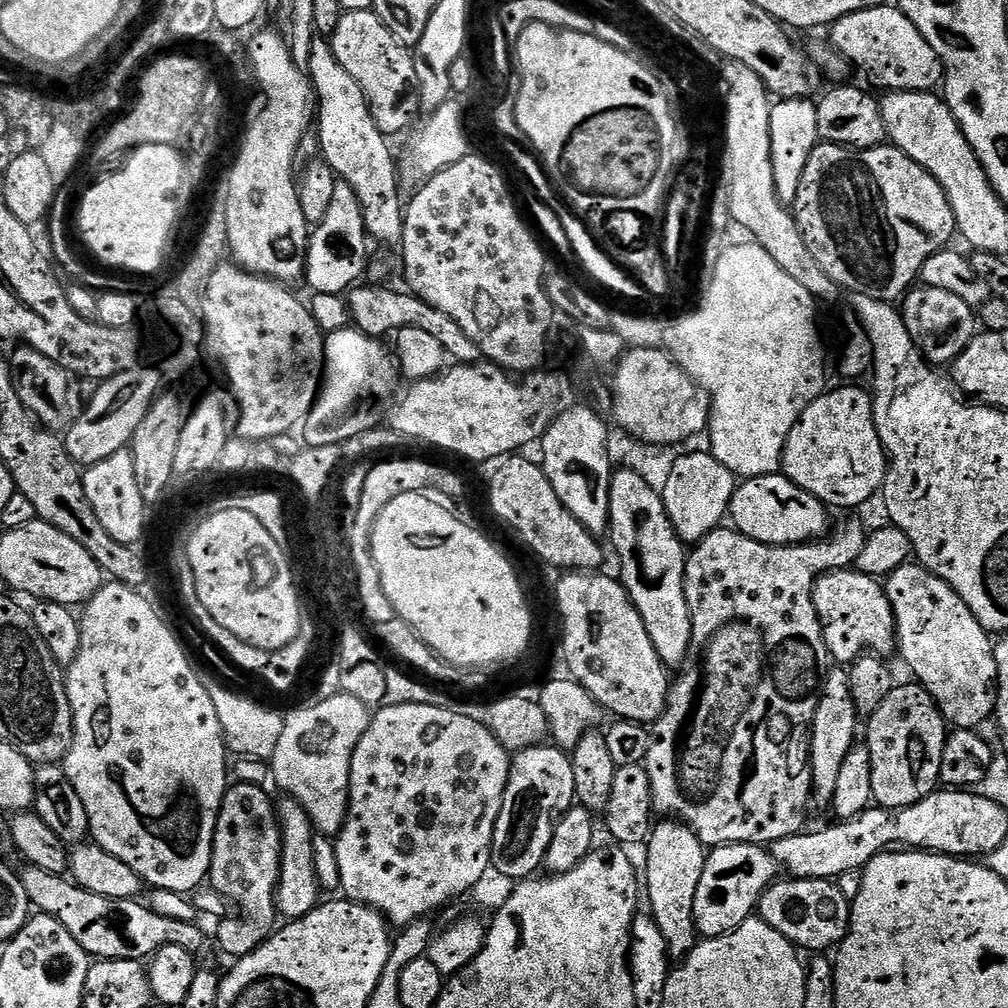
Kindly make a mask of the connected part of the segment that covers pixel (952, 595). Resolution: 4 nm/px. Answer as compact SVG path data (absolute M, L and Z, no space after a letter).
M909 562L898 566L898 570L894 570L886 577L886 591L888 601L893 610L893 616L896 619L896 646L898 656L904 659L904 664L913 672L915 679L920 687L925 688L934 698L934 702L940 707L940 713L945 721L953 729L979 729L996 711L996 659L994 658L994 640L982 625L978 622L978 618L974 618L974 614L970 614L970 606L966 606L966 602L962 602L962 598L958 598L958 594L949 584L942 582L942 578L938 578L930 570L923 568L918 562Z

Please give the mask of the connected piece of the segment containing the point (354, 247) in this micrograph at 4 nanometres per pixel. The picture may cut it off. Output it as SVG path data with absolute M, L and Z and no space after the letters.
M337 179L330 210L326 210L322 222L311 229L308 237L308 263L304 265L304 276L311 291L335 296L347 293L359 281L356 279L367 273L370 263L368 244L370 237L358 194L354 194L345 180Z

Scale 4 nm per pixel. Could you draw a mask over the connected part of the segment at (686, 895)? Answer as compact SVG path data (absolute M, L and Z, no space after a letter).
M664 818L648 833L644 850L642 876L648 879L648 904L652 907L649 908L650 915L656 920L658 930L662 930L669 957L676 962L683 961L698 943L694 894L698 894L698 882L702 882L706 846L688 824L676 818Z

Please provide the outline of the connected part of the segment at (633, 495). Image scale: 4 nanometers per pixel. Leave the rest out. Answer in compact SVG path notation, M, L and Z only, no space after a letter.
M621 467L617 469L612 476L611 482L611 490L610 490L610 510L608 511L609 516L609 531L608 538L612 540L612 546L616 552L616 556L618 558L618 568L620 573L618 573L618 579L623 587L628 592L628 596L632 600L632 604L639 612L639 616L643 620L643 625L646 628L646 634L650 637L650 642L654 643L655 652L658 654L659 658L665 664L665 667L668 668L676 668L681 667L684 661L687 660L688 657L688 648L689 643L692 640L692 615L689 612L689 603L686 602L686 594L685 594L685 584L684 584L684 576L685 576L685 562L687 560L687 551L685 545L680 541L677 536L670 520L665 512L665 506L663 504L662 495L659 492L656 492L650 488L649 484L646 483L642 479L641 476L638 476L636 472L632 471L629 468Z

